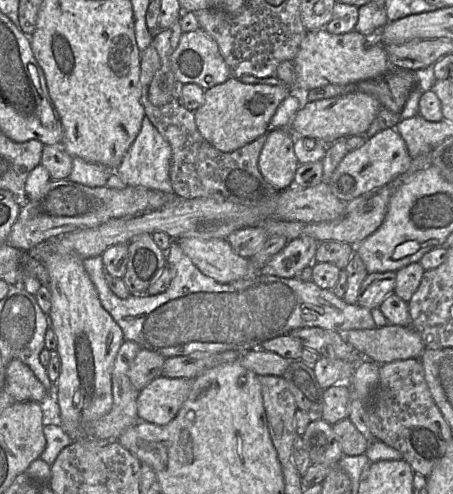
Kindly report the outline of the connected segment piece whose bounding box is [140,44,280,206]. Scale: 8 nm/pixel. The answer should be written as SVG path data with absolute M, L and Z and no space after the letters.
M152 44L141 52L140 63L141 103L147 118L171 146L169 176L177 196L194 199L220 193L227 200L245 206L258 206L277 196L280 191L266 181L258 166L267 134L232 152L216 149L198 131L194 112L184 107L181 89L175 88L173 98L163 106L154 106L149 101L149 85L161 66L160 57Z

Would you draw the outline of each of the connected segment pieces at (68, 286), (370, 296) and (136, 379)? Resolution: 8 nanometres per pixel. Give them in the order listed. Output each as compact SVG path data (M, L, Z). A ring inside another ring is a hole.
M33 247L28 253L41 261L49 274L50 327L57 337L61 373L55 382L61 427L74 440L86 438L88 425L112 408L111 373L123 341L123 331L102 306L97 290L76 254L55 254Z
M396 271L369 273L360 287L357 304L368 309L379 308L383 300L394 292L395 283Z
M141 348L128 370L133 386L141 391L154 378L161 376L165 359L156 352Z

